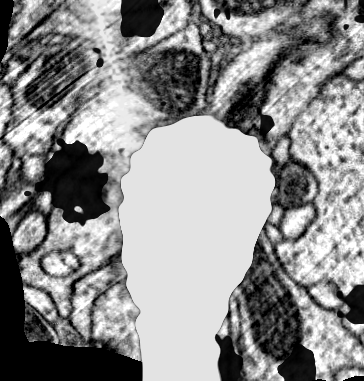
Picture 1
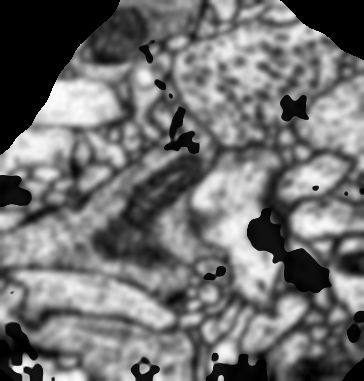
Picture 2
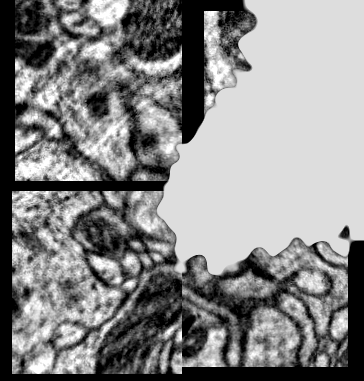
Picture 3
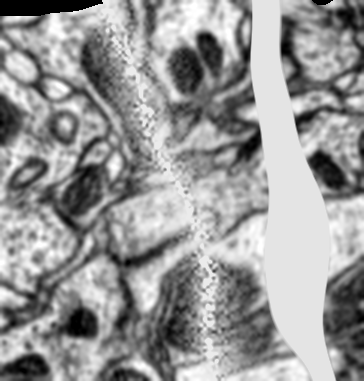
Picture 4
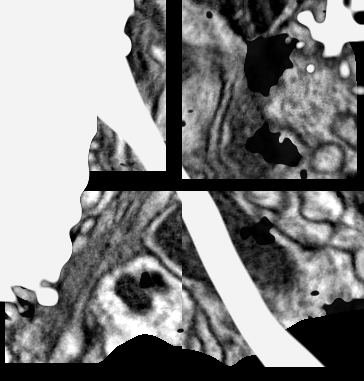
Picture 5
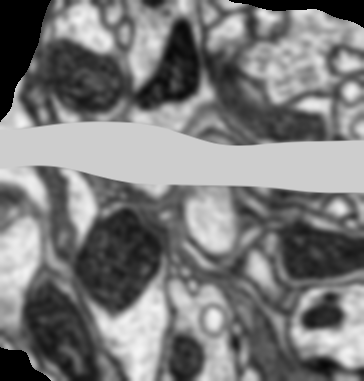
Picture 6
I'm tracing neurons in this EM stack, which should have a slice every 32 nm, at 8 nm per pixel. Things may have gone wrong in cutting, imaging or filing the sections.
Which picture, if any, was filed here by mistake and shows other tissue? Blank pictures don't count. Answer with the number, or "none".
2

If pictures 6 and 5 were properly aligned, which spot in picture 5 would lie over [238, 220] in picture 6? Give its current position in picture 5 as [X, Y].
[197, 140]

